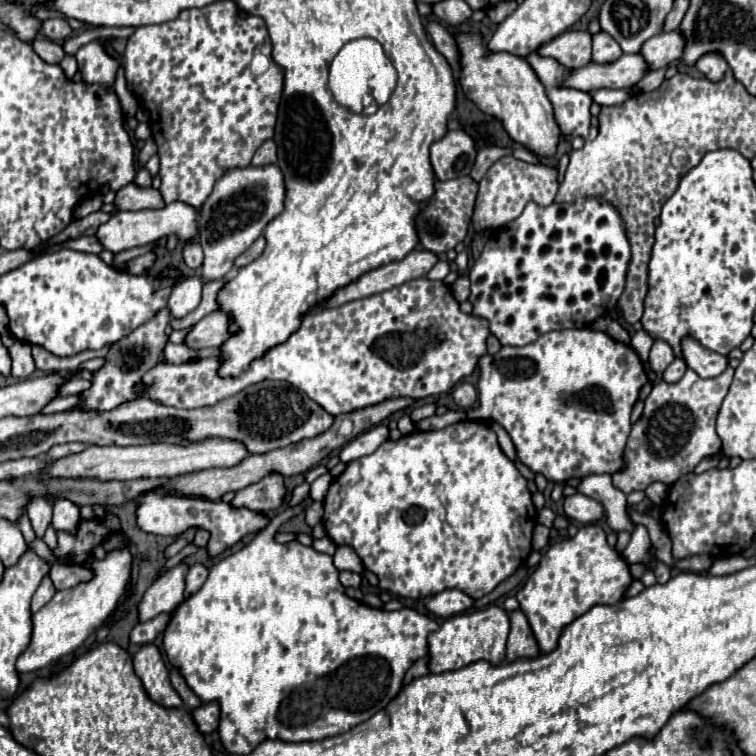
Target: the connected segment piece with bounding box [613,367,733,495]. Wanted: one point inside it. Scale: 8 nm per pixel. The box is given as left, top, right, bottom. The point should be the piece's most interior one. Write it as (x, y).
(677, 429)

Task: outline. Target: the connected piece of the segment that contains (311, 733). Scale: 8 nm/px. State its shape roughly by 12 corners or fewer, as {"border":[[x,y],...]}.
{"border":[[263,529],[163,631],[233,755],[399,693],[439,625]]}

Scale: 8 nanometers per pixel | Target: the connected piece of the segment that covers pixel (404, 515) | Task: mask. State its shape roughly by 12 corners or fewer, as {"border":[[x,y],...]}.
{"border":[[485,421],[387,439],[323,525],[399,597],[481,599],[537,509]]}

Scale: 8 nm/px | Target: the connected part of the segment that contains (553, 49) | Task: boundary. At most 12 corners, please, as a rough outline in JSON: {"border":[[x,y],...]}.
{"border":[[565,31],[537,53],[567,69],[591,61],[591,33]]}

